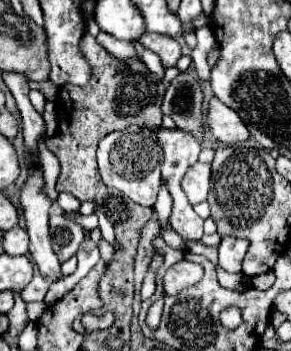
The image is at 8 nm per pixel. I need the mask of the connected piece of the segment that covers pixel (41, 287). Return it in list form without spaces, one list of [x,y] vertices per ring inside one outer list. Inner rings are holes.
[[[35,274],[33,280],[27,284],[27,288],[21,292],[21,298],[25,302],[43,302],[47,288],[49,288],[49,282],[41,274]]]

